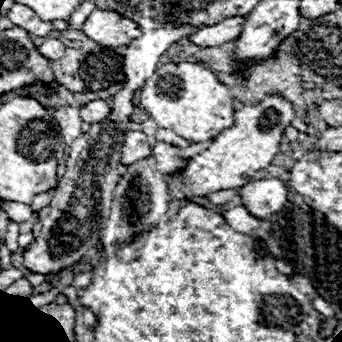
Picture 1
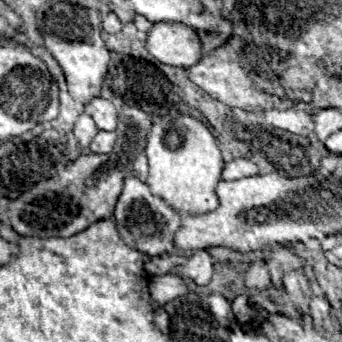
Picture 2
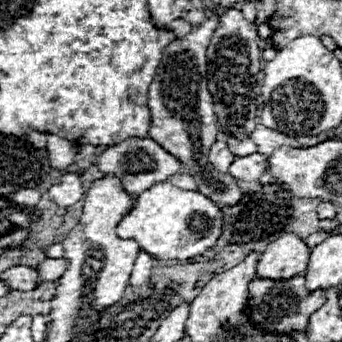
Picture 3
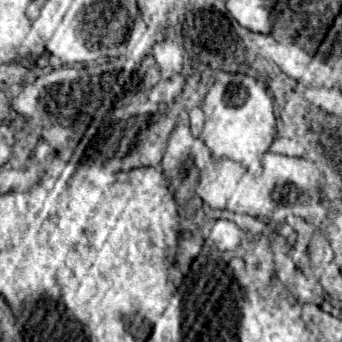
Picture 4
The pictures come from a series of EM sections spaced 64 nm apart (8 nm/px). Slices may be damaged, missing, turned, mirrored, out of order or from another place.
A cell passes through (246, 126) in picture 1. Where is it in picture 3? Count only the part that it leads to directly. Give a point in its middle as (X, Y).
(99, 266)

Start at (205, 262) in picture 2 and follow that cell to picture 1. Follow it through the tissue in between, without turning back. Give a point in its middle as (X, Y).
(263, 197)

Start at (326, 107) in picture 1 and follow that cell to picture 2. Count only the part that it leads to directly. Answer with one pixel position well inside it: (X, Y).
(298, 288)

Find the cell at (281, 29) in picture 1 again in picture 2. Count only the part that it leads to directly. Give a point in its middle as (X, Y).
(329, 121)

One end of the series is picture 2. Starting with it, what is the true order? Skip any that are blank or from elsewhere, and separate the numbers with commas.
2, 3, 4, 1

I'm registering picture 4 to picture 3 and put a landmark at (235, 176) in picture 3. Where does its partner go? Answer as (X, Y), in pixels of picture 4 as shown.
(180, 72)

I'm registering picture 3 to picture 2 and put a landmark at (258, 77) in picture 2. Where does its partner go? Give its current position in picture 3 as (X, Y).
(218, 325)

